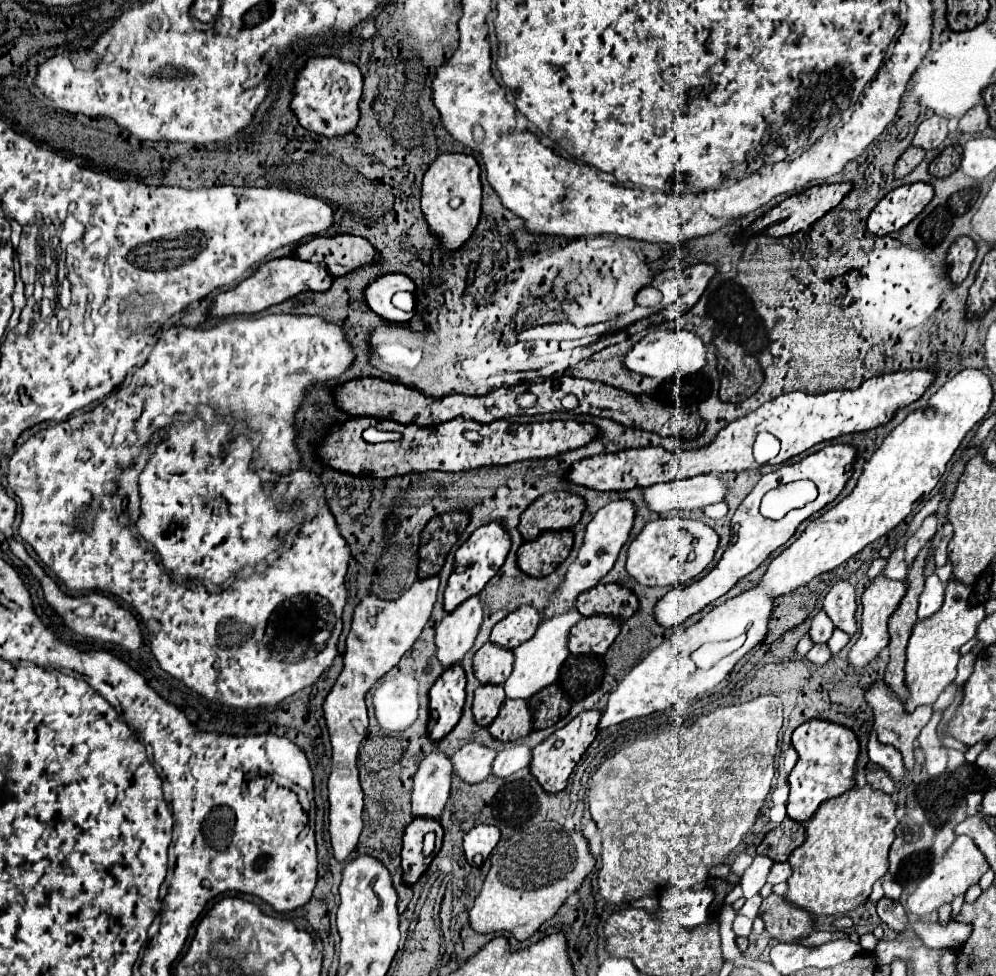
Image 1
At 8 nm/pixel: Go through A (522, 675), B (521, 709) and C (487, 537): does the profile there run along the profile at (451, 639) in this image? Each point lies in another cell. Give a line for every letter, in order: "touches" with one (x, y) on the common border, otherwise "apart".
A: apart
B: apart
C: touches (460, 603)

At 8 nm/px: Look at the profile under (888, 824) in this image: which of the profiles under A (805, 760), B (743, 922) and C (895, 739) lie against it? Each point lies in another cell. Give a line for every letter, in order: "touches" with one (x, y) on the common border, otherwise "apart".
A: touches (827, 800)
B: apart
C: apart

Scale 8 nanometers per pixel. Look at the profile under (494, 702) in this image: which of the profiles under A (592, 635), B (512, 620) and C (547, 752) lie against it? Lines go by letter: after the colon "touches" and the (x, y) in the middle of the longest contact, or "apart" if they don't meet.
A: apart
B: apart
C: apart

